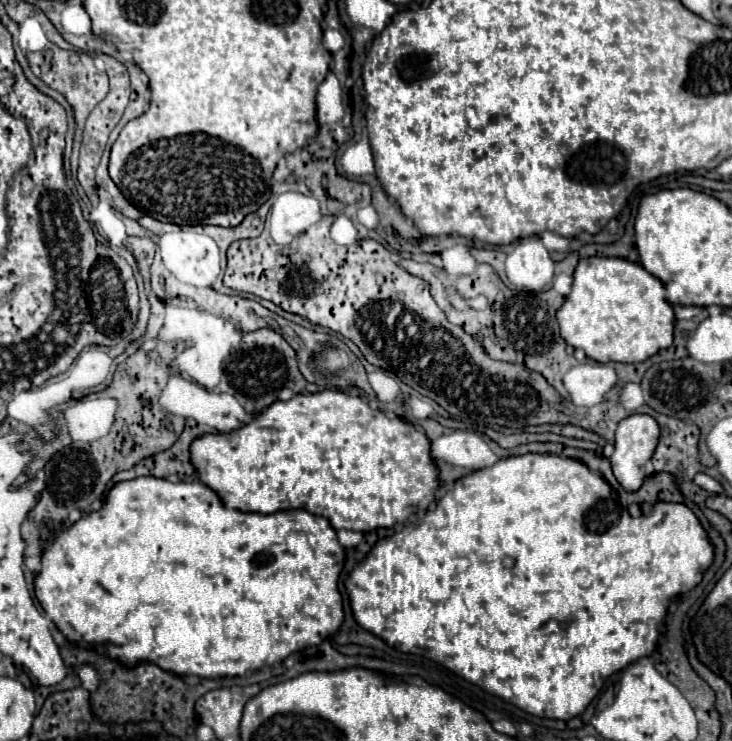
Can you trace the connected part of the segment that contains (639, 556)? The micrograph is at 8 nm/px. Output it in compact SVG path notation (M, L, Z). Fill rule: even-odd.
M523 454L499 460L491 468L483 468L481 472L471 472L459 478L455 488L445 492L445 496L437 500L435 508L427 510L423 518L417 522L407 522L393 536L379 540L365 560L349 572L345 588L349 592L349 602L357 624L385 640L389 646L407 654L425 656L529 714L571 720L589 706L611 674L625 668L625 664L633 664L633 660L639 660L641 656L649 656L655 650L659 638L657 624L665 618L669 600L695 588L711 562L713 546L697 516L685 504L659 502L653 506L649 516L643 514L641 518L633 518L629 510L619 508L611 498L611 486L599 474L591 472L583 462L561 458L557 454Z

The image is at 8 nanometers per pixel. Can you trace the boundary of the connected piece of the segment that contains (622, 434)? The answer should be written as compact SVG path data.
M633 414L619 424L615 434L615 452L611 456L611 466L613 466L615 478L627 492L637 492L645 482L647 478L645 464L651 460L657 444L659 444L659 424L651 416Z

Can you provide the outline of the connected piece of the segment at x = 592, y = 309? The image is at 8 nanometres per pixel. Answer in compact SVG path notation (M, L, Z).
M581 258L571 292L557 310L561 338L597 362L643 362L673 342L675 314L665 300L665 286L643 266L623 258Z

